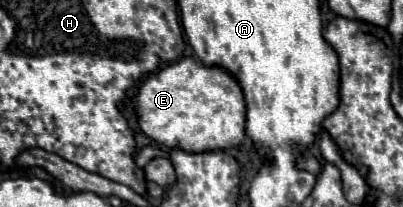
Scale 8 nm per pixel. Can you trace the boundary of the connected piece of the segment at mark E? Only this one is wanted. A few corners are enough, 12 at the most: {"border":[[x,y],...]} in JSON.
{"border":[[184,57],[132,101],[168,149],[220,151],[244,139],[234,77]]}

